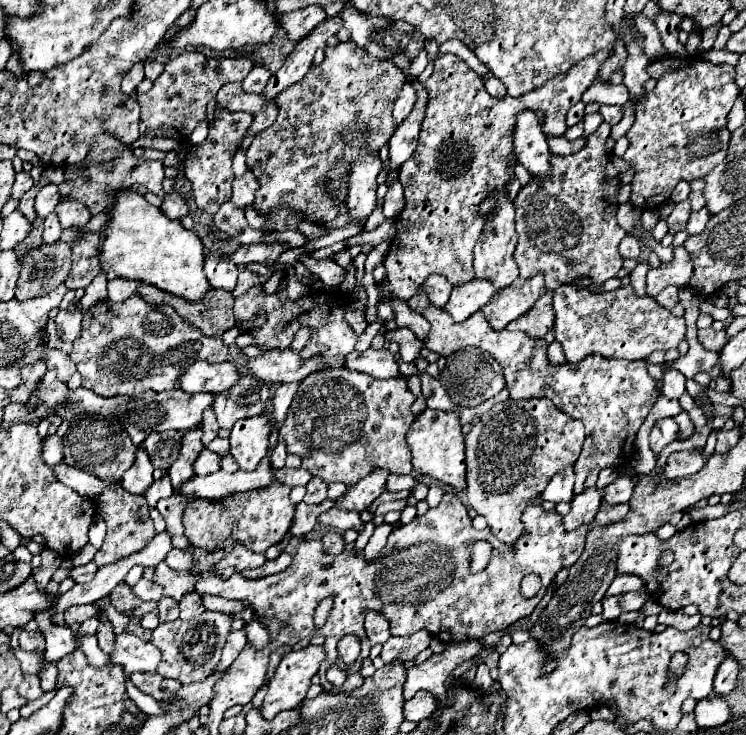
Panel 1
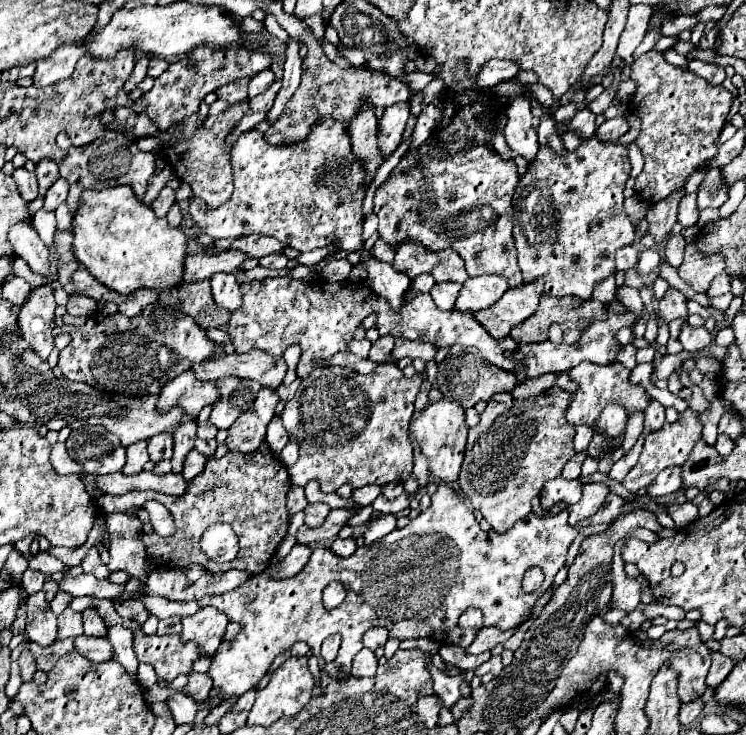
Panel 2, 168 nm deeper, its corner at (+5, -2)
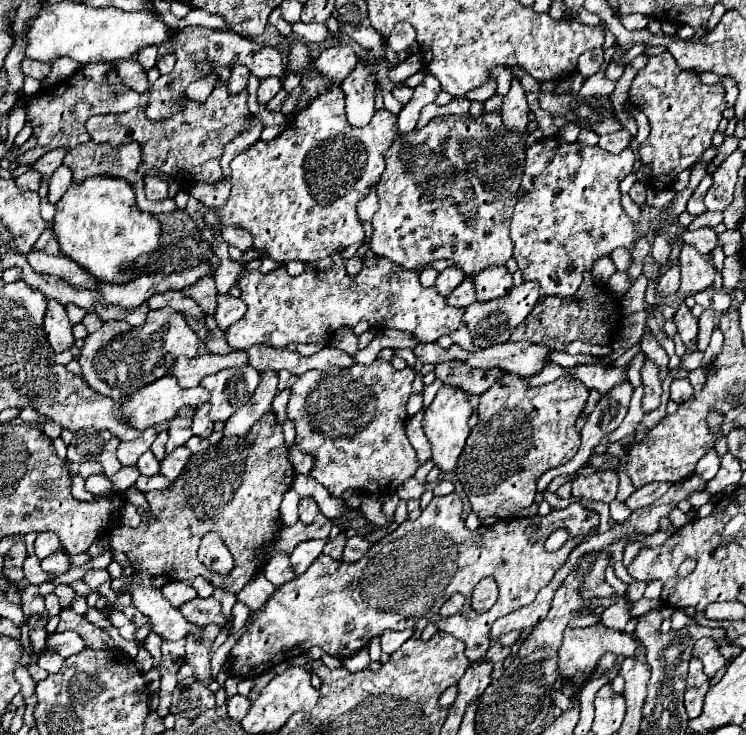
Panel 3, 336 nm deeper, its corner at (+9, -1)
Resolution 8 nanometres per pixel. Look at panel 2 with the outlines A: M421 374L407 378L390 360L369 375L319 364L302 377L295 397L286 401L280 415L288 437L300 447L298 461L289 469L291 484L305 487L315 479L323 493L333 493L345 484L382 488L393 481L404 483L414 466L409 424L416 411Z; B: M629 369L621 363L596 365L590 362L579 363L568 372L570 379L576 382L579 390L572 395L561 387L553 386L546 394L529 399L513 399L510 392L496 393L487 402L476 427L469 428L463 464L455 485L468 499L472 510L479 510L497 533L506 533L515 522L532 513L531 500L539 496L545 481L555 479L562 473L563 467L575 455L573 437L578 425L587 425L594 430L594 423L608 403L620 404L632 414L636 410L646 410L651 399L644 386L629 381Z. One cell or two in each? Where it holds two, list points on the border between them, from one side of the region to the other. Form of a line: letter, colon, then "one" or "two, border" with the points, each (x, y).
A: one
B: two, border (573, 395), (567, 405), (565, 418), (575, 426)

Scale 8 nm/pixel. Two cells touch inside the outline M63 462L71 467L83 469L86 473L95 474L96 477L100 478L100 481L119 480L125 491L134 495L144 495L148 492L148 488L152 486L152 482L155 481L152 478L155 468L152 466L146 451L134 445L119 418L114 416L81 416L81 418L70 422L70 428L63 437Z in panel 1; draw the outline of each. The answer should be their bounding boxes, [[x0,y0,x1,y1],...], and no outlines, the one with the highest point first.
[[63,415,139,481],[120,447,155,495]]

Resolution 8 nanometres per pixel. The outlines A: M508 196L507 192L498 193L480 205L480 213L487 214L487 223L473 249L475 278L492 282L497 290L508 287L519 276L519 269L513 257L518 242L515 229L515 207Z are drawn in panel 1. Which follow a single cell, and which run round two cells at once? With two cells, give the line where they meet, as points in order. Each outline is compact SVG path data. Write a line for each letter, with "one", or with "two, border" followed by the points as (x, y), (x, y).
A: one

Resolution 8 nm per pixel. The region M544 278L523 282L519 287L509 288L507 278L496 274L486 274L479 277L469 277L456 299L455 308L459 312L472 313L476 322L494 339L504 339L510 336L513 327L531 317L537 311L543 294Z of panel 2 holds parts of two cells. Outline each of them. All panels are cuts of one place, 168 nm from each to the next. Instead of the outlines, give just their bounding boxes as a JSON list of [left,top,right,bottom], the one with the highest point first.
[[455,274,509,313],[472,278,544,339]]

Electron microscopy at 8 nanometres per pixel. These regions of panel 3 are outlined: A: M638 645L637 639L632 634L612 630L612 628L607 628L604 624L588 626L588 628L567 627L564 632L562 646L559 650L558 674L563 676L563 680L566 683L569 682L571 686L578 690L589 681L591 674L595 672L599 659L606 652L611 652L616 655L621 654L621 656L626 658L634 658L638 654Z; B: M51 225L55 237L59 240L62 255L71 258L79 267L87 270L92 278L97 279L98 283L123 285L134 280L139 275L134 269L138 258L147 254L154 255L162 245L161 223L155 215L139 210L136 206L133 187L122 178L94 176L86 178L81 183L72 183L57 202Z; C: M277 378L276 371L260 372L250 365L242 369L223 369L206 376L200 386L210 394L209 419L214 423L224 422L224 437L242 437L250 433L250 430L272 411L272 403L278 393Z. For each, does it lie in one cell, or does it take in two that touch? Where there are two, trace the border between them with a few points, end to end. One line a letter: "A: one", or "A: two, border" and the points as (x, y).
A: one
B: one
C: two, border (261, 372), (258, 383), (249, 399), (224, 422)

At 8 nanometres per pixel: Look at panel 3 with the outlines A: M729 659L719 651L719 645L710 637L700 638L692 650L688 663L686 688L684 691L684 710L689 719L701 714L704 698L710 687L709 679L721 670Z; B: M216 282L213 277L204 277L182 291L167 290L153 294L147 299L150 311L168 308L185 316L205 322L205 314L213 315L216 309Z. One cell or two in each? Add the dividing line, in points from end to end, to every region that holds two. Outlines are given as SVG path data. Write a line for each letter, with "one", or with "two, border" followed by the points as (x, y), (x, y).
A: two, border (692, 655), (701, 662), (703, 671), (709, 678)
B: two, border (182, 290), (182, 293), (190, 297), (204, 314)

